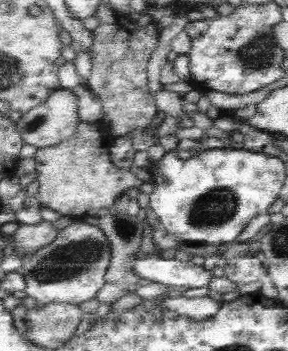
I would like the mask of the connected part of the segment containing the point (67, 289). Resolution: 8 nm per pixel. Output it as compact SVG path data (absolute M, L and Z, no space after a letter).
M83 219L72 221L63 229L59 230L55 240L50 245L41 247L33 254L24 259L20 268L20 273L24 278L24 291L28 297L32 297L38 305L44 305L52 302L64 302L80 304L95 297L95 293L104 285L105 273L107 272L110 261L112 261L112 252L105 238L103 231L94 227Z

